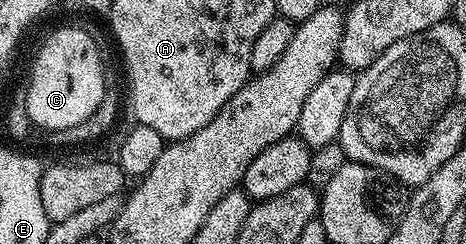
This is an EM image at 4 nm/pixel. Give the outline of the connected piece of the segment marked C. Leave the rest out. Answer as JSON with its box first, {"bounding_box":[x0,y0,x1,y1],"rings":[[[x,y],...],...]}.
{"bounding_box":[25,25,103,133],"rings":[[[80,25],[58,28],[40,48],[35,48],[25,101],[33,124],[45,127],[44,131],[49,133],[86,121],[102,101],[103,63],[102,51]]]}

